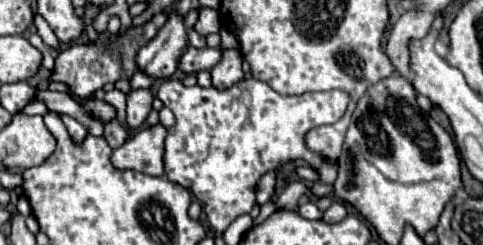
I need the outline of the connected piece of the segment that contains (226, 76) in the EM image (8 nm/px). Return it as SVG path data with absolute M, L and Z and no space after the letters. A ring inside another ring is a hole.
M231 47L231 49L223 49L221 61L211 69L211 77L213 77L213 87L227 87L233 85L235 81L243 79L243 71L241 71L241 63L243 57L239 53L239 49Z

